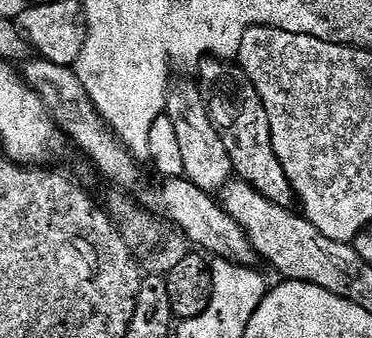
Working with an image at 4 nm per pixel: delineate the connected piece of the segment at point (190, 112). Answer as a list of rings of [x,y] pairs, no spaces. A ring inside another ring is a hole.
[[[181,80],[178,84],[176,81],[169,89],[164,115],[171,118],[175,134],[179,134],[179,154],[183,154],[184,179],[195,182],[195,186],[199,186],[199,190],[204,192],[220,193],[234,179],[235,173],[231,154],[227,154],[223,147],[223,138],[219,138],[211,122],[200,87],[194,81],[193,84],[189,80]]]

